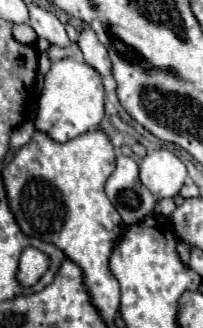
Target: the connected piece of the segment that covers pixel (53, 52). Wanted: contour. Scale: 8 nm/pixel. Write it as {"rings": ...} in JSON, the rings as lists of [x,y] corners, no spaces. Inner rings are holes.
{"rings":[[[72,44],[72,48],[56,48],[56,46],[48,48],[48,58],[52,62],[56,62],[60,58],[66,58],[66,56],[74,56],[74,54],[78,54],[78,46],[76,44]]]}

